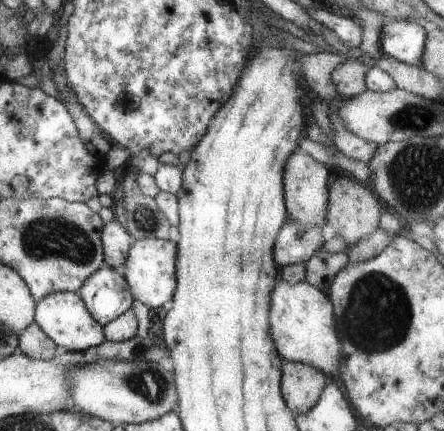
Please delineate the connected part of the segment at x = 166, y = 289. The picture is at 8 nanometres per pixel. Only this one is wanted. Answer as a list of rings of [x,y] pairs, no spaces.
[[[154,237],[144,240],[136,239],[126,255],[126,262],[121,269],[126,282],[130,287],[132,296],[146,304],[152,310],[163,306],[167,300],[172,301],[176,288],[176,255],[177,243],[174,241],[157,239]]]

